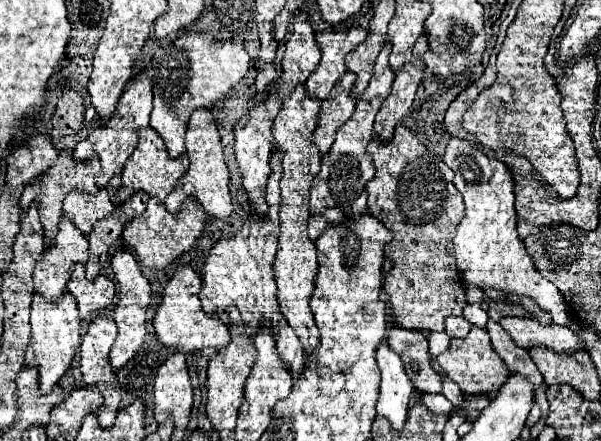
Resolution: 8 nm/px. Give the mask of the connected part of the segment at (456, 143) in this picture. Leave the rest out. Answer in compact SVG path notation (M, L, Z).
M451 138L445 150L445 164L455 172L455 188L465 200L465 216L453 238L457 268L467 284L485 290L493 300L531 298L543 312L549 312L555 324L569 324L571 310L563 294L545 280L531 262L523 242L515 230L515 194L513 178L507 166L495 158L487 158L473 142Z

